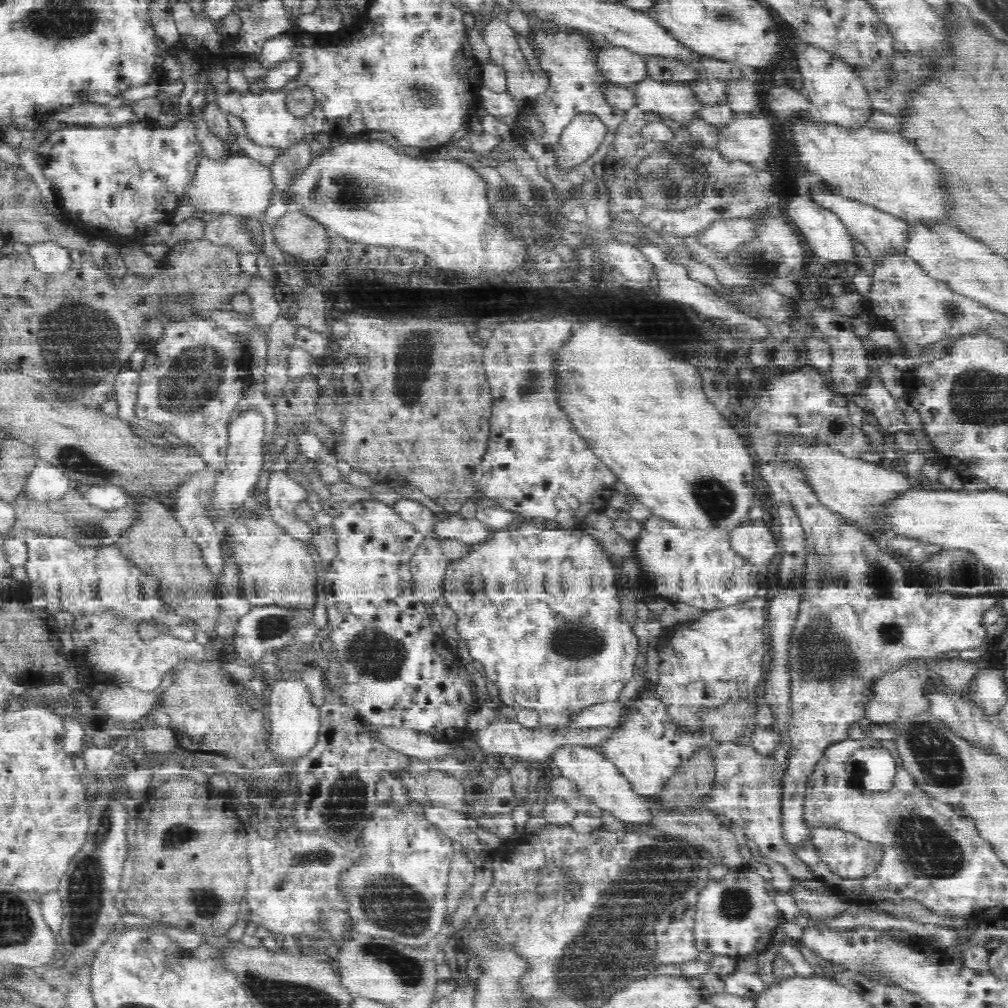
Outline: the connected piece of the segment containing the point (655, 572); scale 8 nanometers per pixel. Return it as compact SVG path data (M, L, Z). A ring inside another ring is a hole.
M653 515L643 522L644 529L638 541L634 542L637 558L643 569L648 572L647 588L653 598L660 596L669 602L684 602L696 608L716 611L730 606L742 604L745 600L756 596L761 587L761 566L734 550L729 531L717 529L688 530L674 526L662 517Z

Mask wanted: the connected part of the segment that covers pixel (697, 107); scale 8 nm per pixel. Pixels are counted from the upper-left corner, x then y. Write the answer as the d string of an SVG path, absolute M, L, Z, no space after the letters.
M649 78L630 88L635 92L636 104L646 111L660 113L682 126L701 119L705 104L687 83L668 84Z

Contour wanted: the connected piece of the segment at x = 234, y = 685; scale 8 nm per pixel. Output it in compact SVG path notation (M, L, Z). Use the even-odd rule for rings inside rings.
M180 659L172 668L174 682L162 691L161 710L170 719L170 729L176 732L177 746L192 752L208 752L233 759L242 768L256 773L273 763L267 747L267 699L255 695L246 685L231 679L225 663L216 660Z

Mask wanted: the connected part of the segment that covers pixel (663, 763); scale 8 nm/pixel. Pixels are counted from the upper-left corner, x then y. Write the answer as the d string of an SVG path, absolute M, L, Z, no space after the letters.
M651 687L646 688L642 696L631 701L626 710L625 726L602 744L603 753L632 781L638 794L655 798L666 788L681 762L695 748L706 744L707 738L705 735L688 734L670 723L665 706L655 697Z

